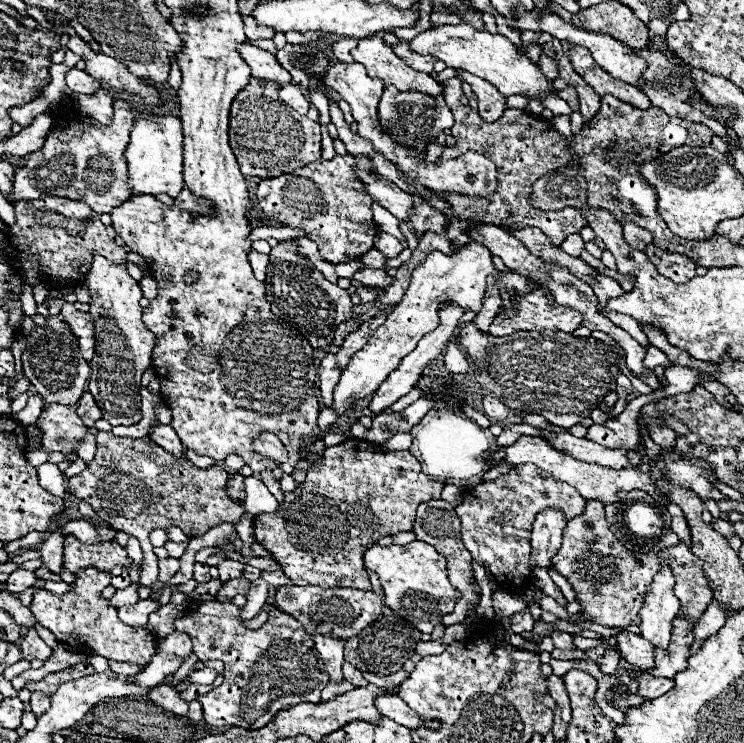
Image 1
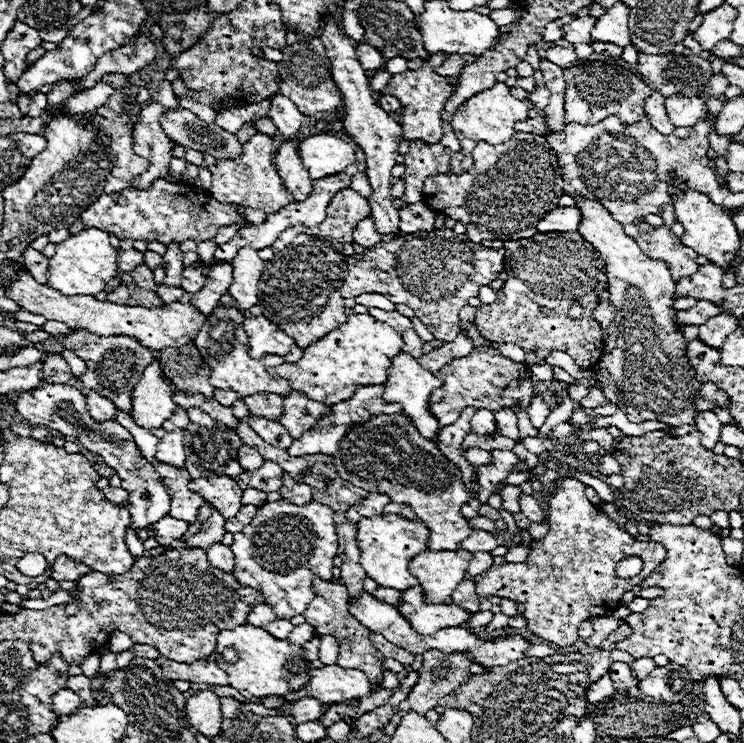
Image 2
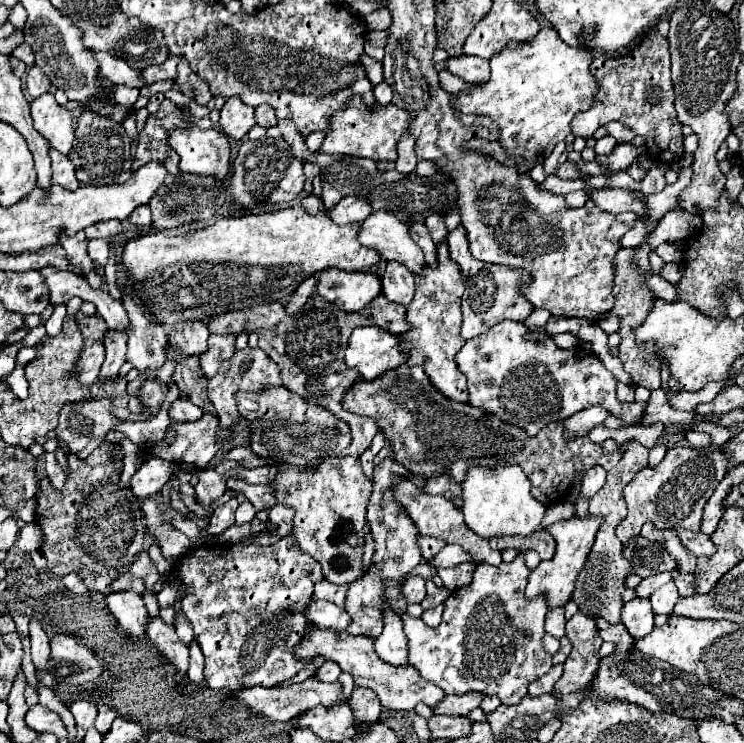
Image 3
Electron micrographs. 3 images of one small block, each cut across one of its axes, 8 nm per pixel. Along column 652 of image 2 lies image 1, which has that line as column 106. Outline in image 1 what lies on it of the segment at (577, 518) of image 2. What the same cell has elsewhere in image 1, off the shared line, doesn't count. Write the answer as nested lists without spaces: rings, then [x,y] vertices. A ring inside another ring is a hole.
[[[72,534],[64,538],[64,568],[70,572],[78,572],[78,568],[94,566],[110,572],[114,566],[124,566],[132,570],[132,560],[126,550],[116,542],[98,542],[98,544],[82,544]]]

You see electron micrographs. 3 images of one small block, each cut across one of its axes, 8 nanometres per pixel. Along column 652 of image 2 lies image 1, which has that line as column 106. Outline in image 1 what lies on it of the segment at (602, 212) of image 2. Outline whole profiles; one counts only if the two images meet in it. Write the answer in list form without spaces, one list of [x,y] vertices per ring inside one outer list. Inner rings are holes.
[[[94,254],[94,262],[90,274],[84,280],[84,288],[90,290],[90,314],[94,316],[94,336],[96,336],[96,354],[90,360],[90,380],[88,390],[96,398],[96,404],[102,410],[102,418],[112,426],[132,426],[142,420],[140,410],[140,378],[152,366],[152,350],[156,346],[156,336],[142,324],[142,306],[138,304],[142,298],[142,290],[138,282],[128,274],[124,264],[110,264],[104,256]]]

